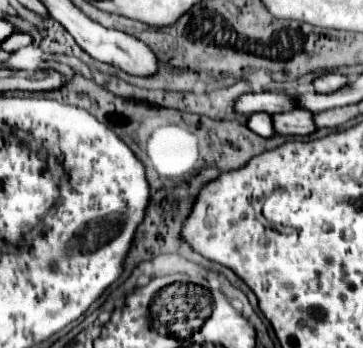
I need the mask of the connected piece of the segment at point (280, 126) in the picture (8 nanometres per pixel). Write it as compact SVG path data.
M296 109L294 113L280 113L274 115L274 123L280 135L310 135L316 131L314 123L314 113Z

